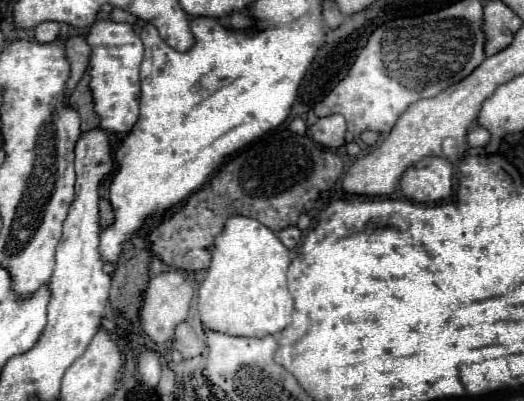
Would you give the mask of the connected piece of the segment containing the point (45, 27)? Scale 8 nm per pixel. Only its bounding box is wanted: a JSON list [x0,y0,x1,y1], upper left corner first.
[34,22,60,44]

